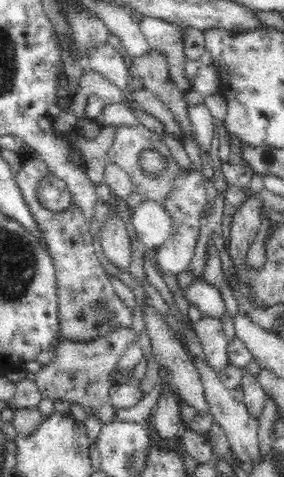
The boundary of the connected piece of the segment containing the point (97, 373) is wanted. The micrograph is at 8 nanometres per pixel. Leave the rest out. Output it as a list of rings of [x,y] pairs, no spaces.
[[[125,327],[111,331],[93,342],[74,343],[57,340],[49,349],[51,359],[47,364],[41,364],[40,370],[36,372],[34,383],[41,393],[41,398],[47,398],[51,402],[65,402],[69,406],[79,404],[85,410],[87,418],[95,416],[103,425],[116,421],[117,408],[115,409],[110,395],[111,387],[114,385],[111,381],[111,371],[131,340],[137,340],[137,337],[132,329]]]

